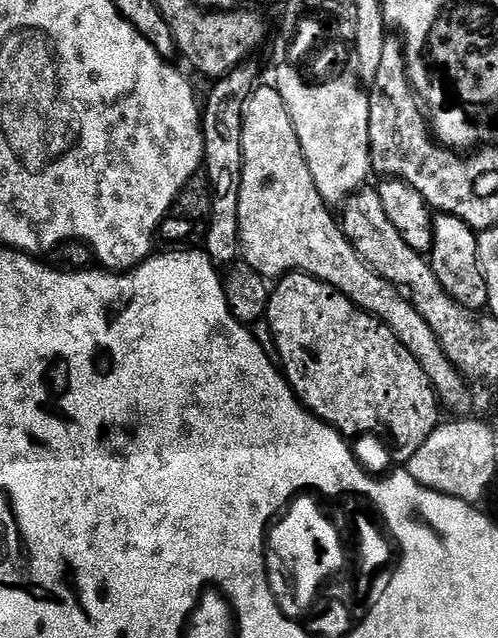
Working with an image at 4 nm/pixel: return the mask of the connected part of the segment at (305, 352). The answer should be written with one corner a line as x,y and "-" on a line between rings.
303,272
283,275
269,293
267,322
272,329
272,342
276,345
275,357
284,377
292,385
292,391
315,418
321,418
338,433
385,431
388,449
396,454
394,462
410,461
442,422
442,407
436,389
430,384
426,372
422,372
418,360
410,356
385,322
355,306
329,282

